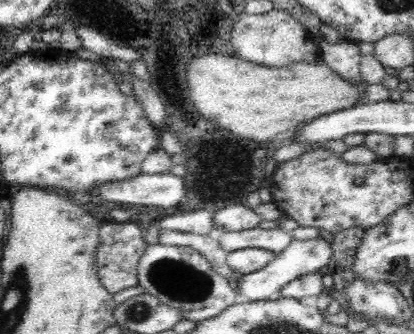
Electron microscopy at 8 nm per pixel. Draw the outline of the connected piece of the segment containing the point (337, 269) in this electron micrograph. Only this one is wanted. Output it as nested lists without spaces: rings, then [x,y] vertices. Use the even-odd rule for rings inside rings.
[[[353,227],[330,236],[333,255],[327,267],[334,277],[335,289],[341,289],[348,281],[357,280],[350,267],[365,230],[363,227]]]

